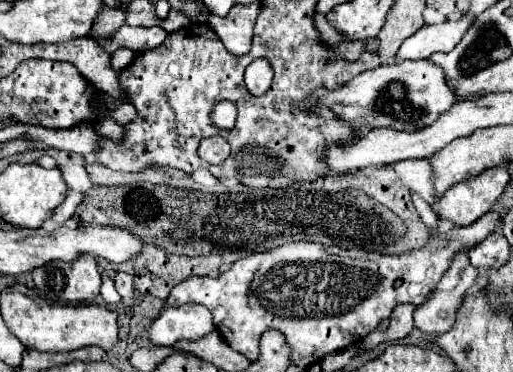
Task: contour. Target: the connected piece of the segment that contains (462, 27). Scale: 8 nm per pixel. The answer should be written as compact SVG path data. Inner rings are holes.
M461 17L459 21L443 21L439 25L425 25L417 33L413 33L397 51L397 59L427 59L431 53L449 53L459 39L465 35L471 25L469 17Z

